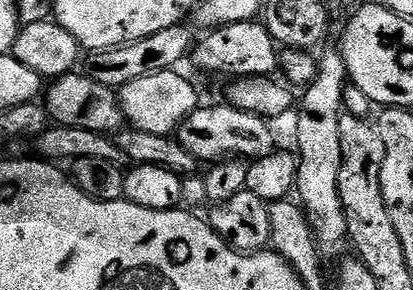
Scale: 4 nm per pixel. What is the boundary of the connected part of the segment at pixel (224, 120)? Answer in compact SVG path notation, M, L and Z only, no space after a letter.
M227 102L213 108L198 106L180 123L178 139L188 153L197 161L219 162L229 158L239 158L251 162L268 156L274 151L269 121L254 113L243 112Z

